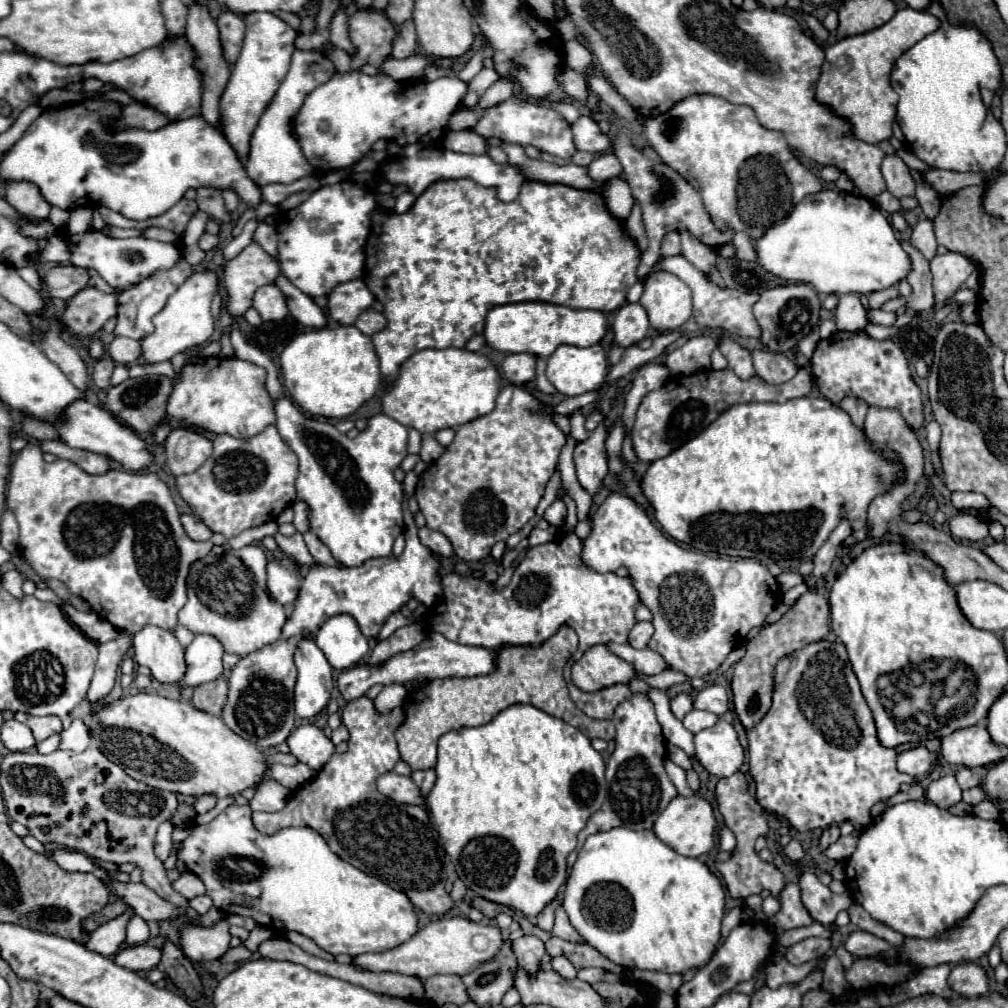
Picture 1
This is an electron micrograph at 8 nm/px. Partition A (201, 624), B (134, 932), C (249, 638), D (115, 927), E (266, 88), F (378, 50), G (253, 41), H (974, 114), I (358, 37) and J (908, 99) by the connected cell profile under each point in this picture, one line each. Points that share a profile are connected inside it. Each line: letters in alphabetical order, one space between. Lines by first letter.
A C
B
D
E G
F I
H J

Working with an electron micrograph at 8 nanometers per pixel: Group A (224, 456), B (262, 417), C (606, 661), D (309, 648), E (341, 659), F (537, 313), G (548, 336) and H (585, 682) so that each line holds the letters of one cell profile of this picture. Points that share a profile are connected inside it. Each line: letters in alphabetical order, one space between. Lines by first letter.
A
B
C H
D
E
F G

